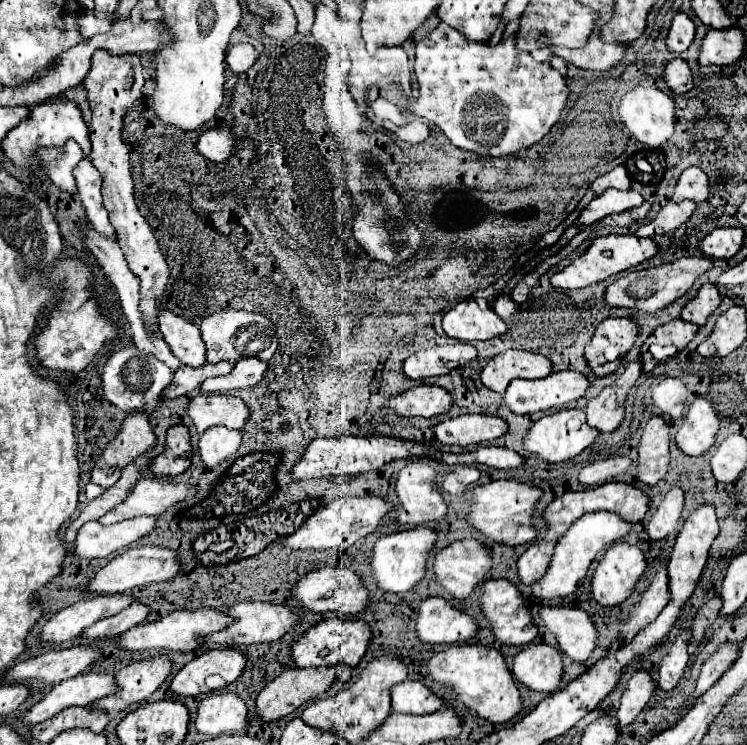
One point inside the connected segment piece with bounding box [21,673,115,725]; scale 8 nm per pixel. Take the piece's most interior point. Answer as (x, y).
(81, 690)

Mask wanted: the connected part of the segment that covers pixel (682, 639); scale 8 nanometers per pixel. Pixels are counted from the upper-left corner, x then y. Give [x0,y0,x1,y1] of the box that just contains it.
[657,631,691,691]

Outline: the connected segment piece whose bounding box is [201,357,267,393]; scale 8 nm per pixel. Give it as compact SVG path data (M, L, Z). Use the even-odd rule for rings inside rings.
M243 357L233 365L231 373L227 373L223 377L207 379L201 385L201 389L207 393L223 393L223 391L231 391L231 389L251 387L263 377L265 369L267 369L267 365L263 361L259 361L257 357Z

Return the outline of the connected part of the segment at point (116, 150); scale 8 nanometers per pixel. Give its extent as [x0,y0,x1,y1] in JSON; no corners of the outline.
[83,49,169,329]

